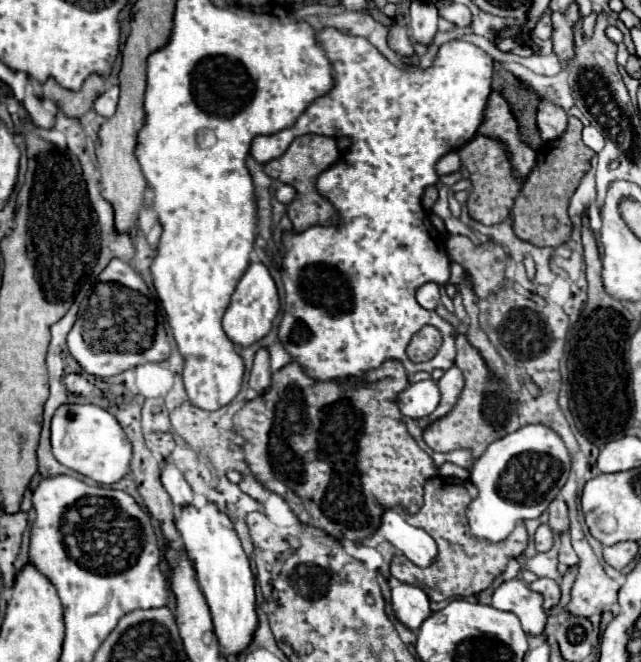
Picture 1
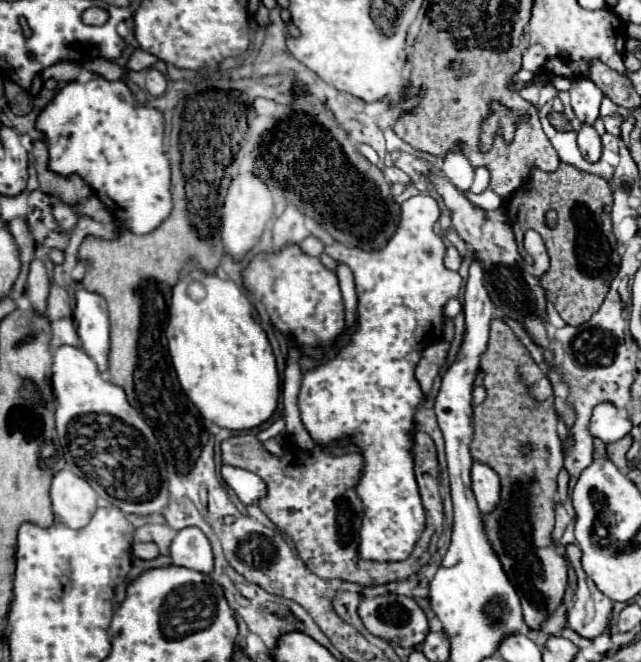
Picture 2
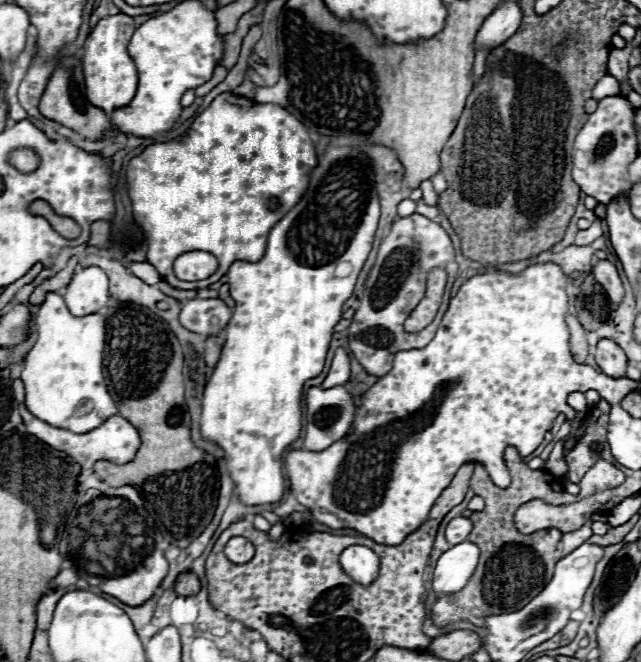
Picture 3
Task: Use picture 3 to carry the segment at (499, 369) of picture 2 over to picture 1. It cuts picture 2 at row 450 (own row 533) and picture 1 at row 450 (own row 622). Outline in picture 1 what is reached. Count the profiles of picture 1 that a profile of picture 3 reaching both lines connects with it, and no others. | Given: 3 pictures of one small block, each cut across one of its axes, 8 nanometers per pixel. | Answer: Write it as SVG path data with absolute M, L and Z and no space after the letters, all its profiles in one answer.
M464 334L456 338L456 362L454 362L462 374L464 374L464 390L456 406L450 414L444 418L432 422L424 430L424 442L432 450L458 450L468 448L472 450L472 456L478 458L482 450L486 450L494 440L504 438L510 432L516 432L520 428L518 416L514 410L514 404L510 402L510 388L506 380L496 380L490 376L490 370L476 348L472 348Z

